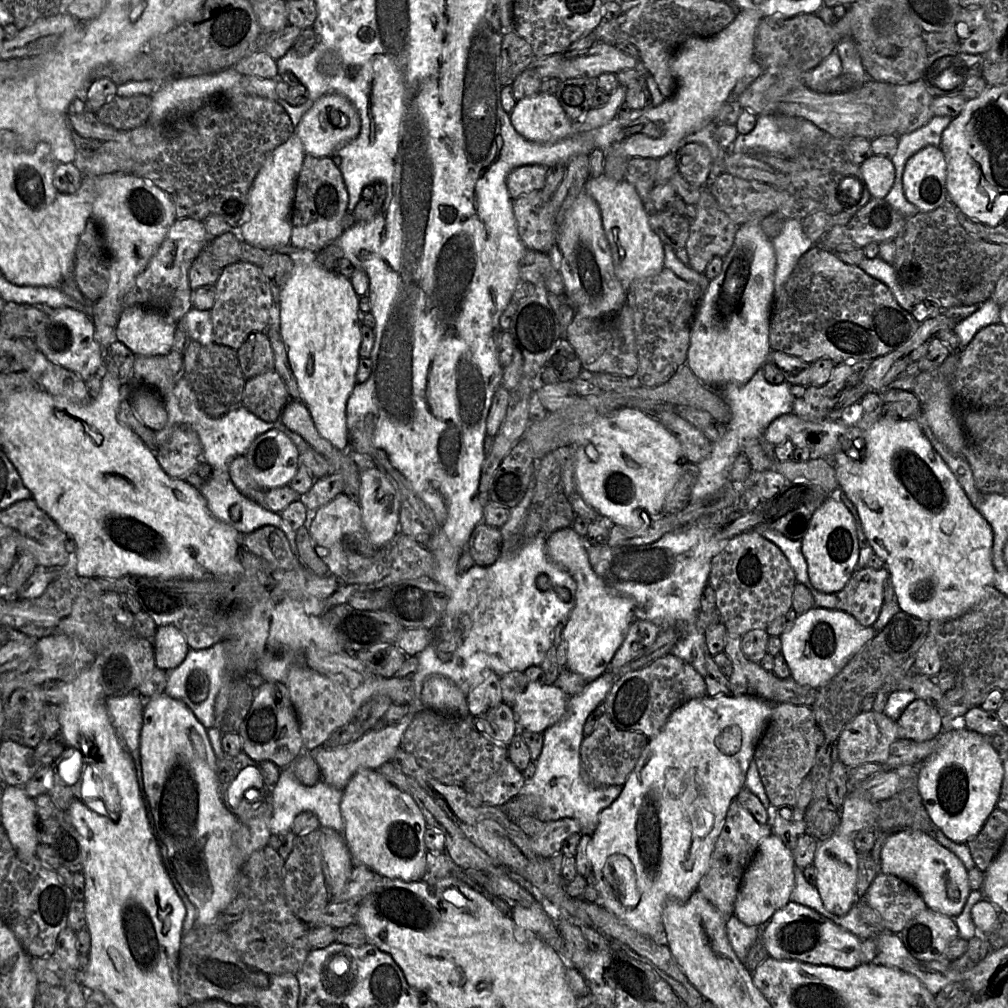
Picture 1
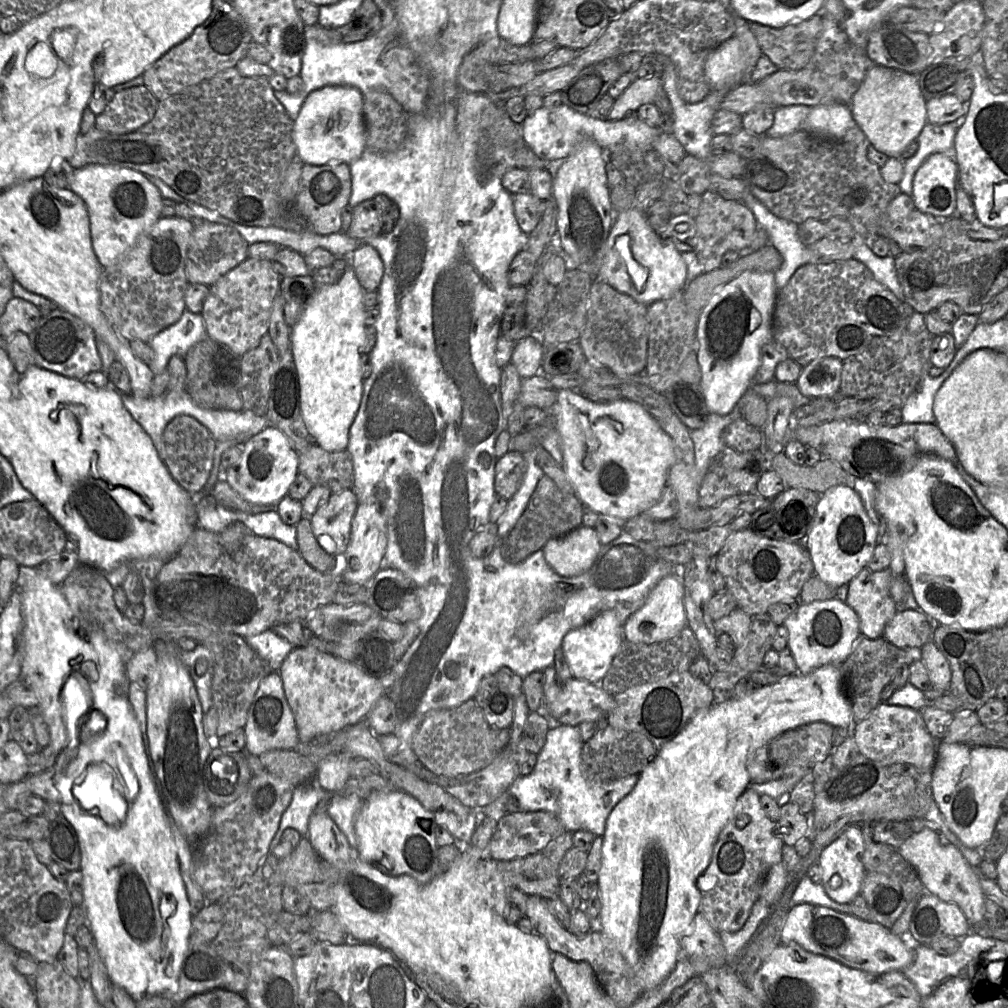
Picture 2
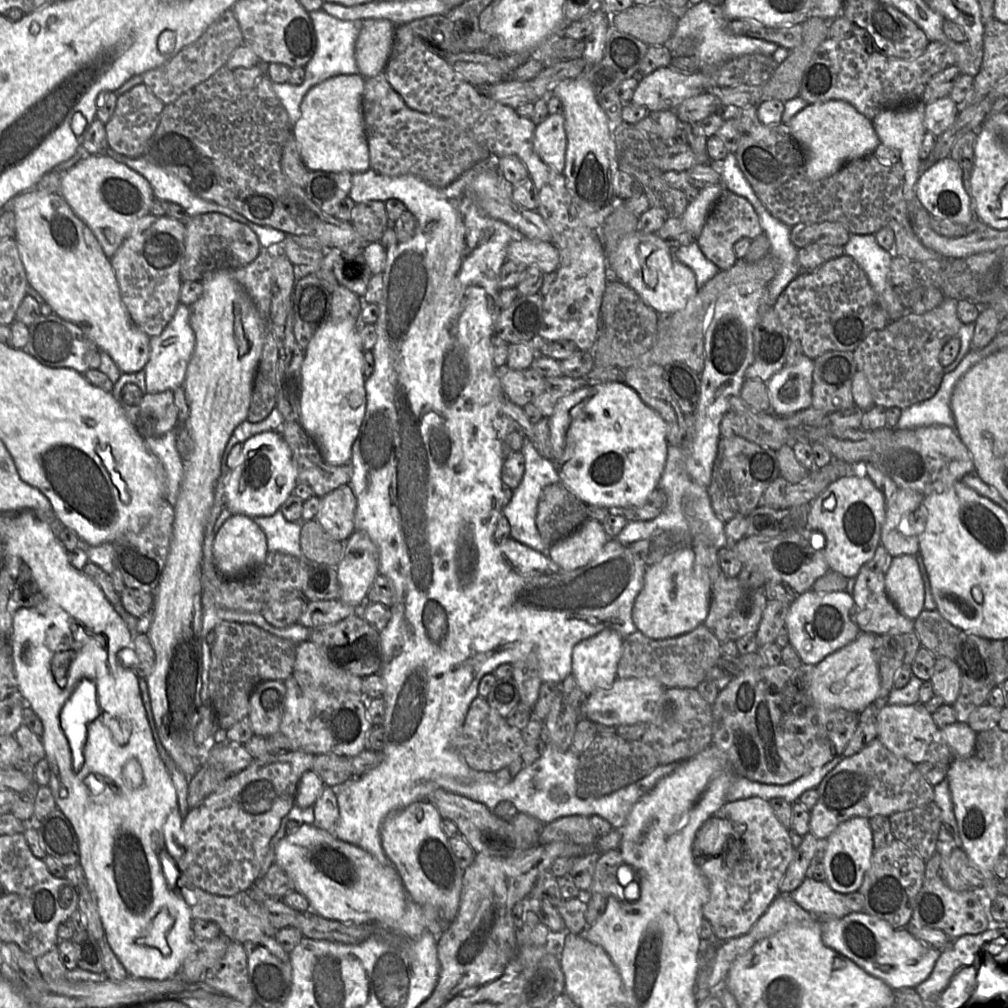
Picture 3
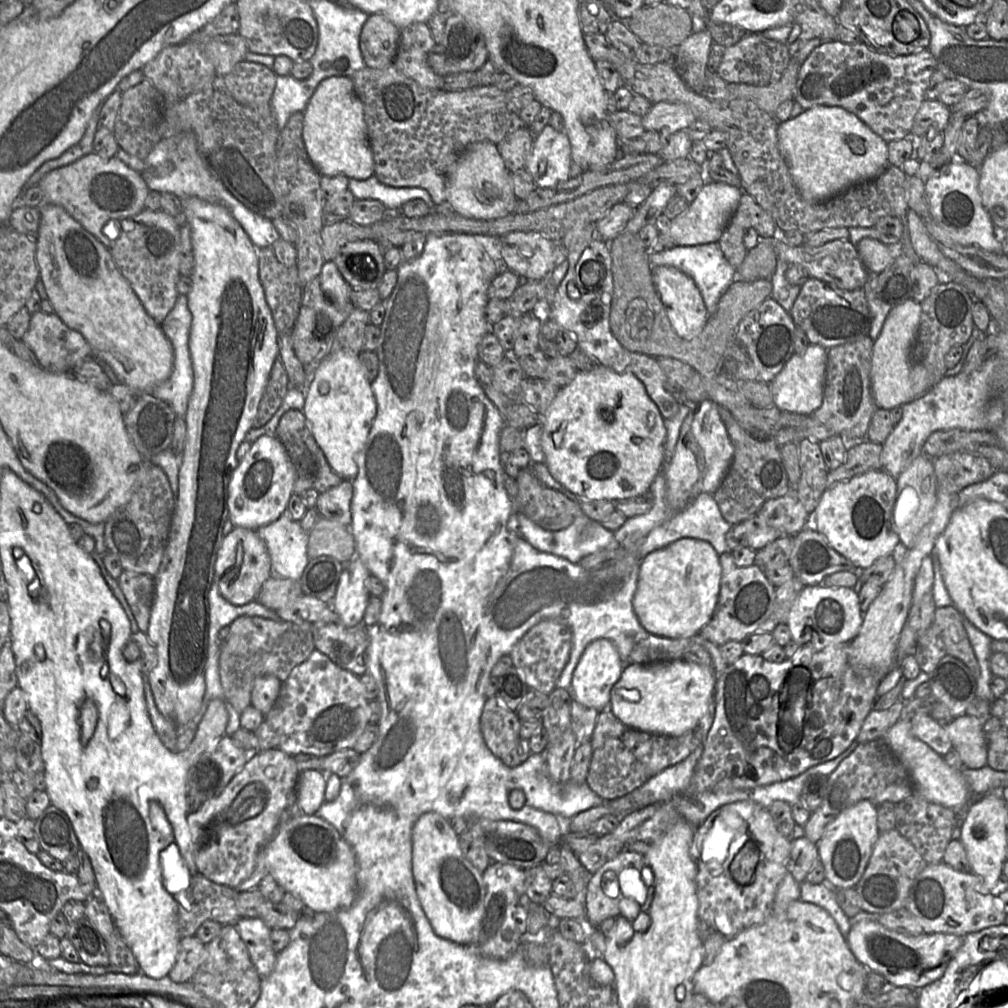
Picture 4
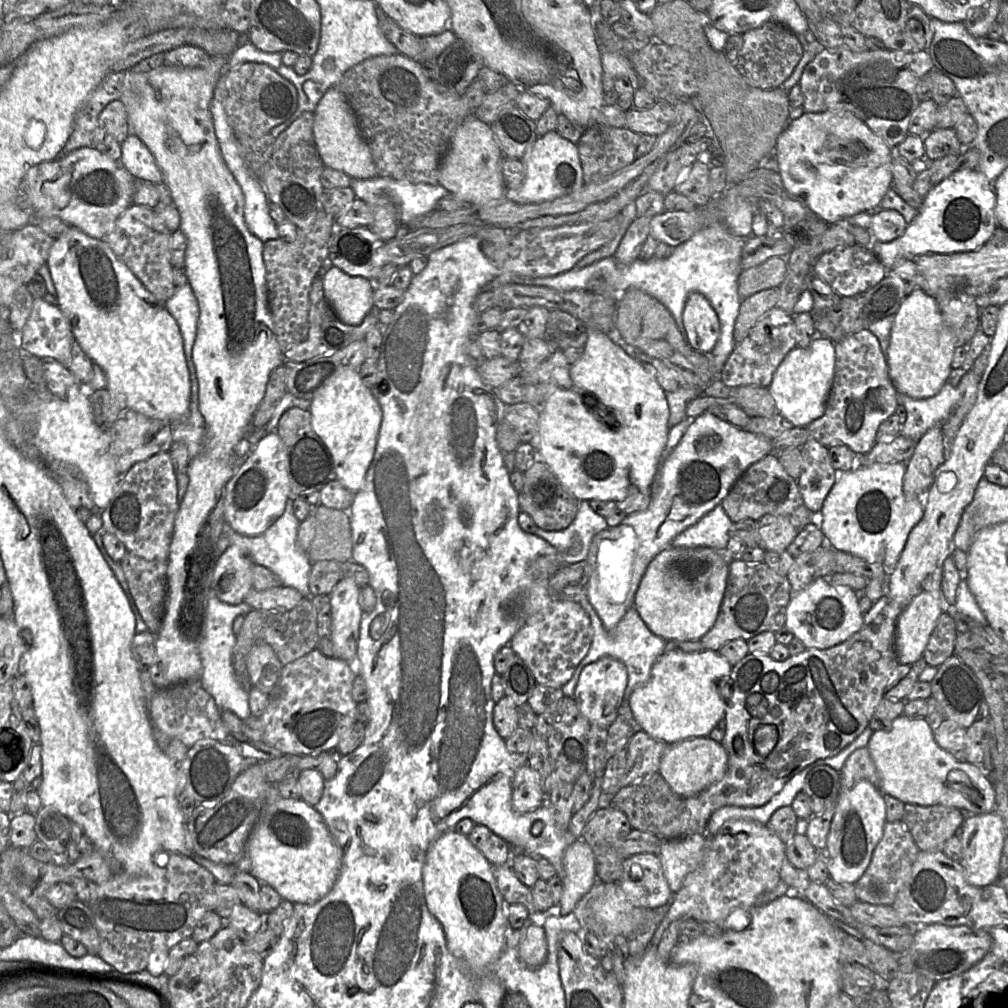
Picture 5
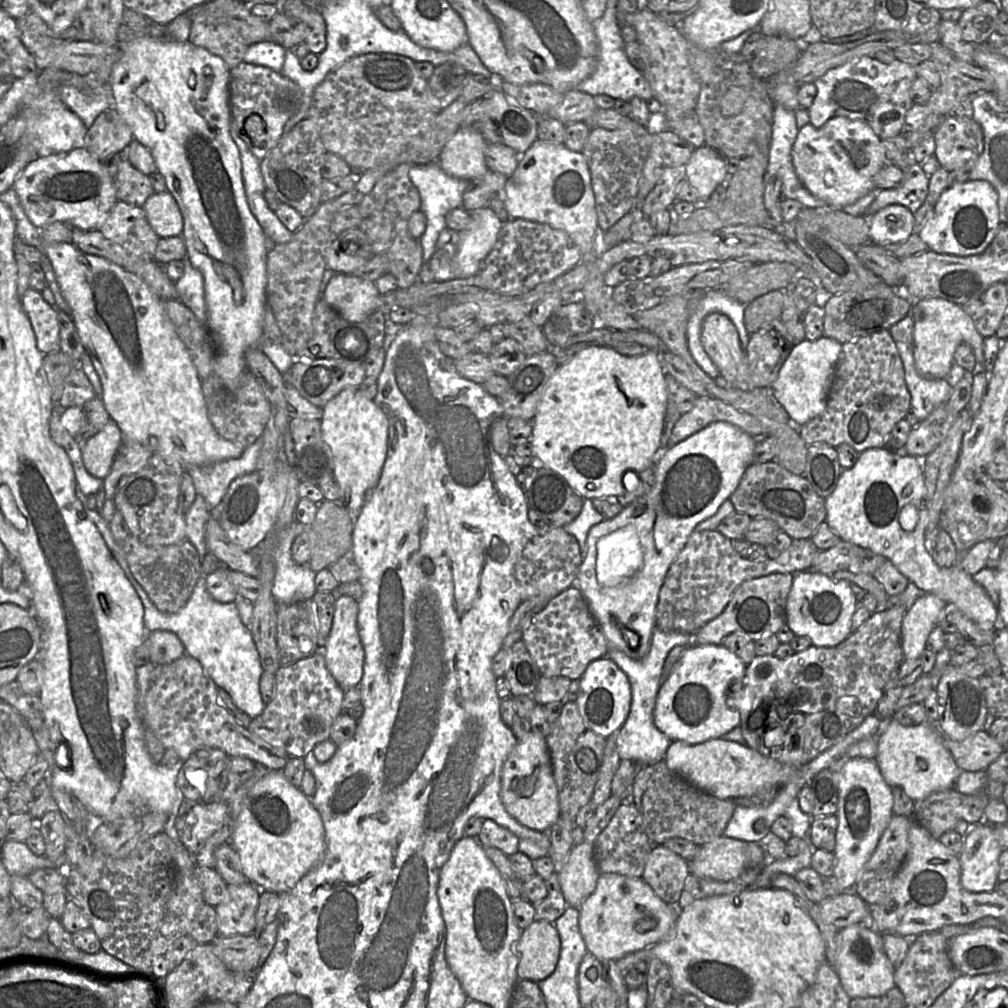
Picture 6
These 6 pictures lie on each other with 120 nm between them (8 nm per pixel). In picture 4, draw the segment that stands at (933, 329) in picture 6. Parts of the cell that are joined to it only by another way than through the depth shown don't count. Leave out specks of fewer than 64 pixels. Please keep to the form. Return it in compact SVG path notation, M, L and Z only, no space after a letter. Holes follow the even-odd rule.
M913 298L893 308L883 325L880 336L874 342L871 390L879 409L891 410L895 406L913 402L932 388L931 375L920 363L915 363L910 356L920 324L921 309L921 303Z

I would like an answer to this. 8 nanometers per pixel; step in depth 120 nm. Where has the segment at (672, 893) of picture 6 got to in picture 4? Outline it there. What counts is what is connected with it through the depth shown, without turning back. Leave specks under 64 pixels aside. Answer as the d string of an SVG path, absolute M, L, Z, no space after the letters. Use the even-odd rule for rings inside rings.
M624 850L615 858L606 862L599 870L593 873L586 894L586 919L585 922L590 927L597 927L606 918L615 918L618 915L627 917L629 914L624 909L624 901L631 900L637 902L642 911L647 911L651 905L654 895L655 878L651 867L648 865L644 855L631 851ZM627 867L634 867L639 872L645 884L645 890L625 890L624 883L627 883L626 878L620 878L620 874ZM627 898L627 899L626 899ZM625 899L625 900L623 900Z

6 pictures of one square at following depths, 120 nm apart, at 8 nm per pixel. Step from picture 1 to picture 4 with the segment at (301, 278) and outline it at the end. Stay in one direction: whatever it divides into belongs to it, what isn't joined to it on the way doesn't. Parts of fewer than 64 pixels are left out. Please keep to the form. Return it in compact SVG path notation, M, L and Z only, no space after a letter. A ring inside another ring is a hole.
M330 351L318 360L302 411L307 427L331 468L343 480L352 481L358 473L356 455L364 447L377 413L371 382L366 377L359 355Z

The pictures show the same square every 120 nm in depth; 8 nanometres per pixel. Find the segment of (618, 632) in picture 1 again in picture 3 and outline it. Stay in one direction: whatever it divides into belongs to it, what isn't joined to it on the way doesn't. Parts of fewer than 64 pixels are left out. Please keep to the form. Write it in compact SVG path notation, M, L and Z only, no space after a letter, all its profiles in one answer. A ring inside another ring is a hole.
M588 518L572 534L554 542L547 555L563 569L575 570L593 560L609 538L601 522ZM611 628L583 639L574 646L572 675L582 692L589 695L612 686L617 679L622 650L623 637Z

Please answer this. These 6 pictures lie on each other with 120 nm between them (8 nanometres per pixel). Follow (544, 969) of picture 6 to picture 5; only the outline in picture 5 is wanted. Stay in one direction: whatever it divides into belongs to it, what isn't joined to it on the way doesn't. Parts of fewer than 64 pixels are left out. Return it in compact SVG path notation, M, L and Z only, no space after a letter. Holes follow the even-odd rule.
M541 922L529 923L519 945L519 955L523 962L532 969L545 963L548 946L545 929Z

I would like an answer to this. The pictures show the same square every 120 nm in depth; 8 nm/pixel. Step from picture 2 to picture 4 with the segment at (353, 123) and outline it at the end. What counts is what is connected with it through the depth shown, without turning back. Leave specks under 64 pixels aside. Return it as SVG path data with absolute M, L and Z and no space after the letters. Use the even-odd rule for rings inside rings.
M331 76L322 80L303 111L302 139L312 164L320 175L343 175L365 180L374 174L374 160L363 105L349 76Z

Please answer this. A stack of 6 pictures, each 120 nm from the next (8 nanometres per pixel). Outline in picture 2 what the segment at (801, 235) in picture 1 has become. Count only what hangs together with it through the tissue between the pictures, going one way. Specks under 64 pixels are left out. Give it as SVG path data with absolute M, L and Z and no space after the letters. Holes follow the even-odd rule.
M749 190L743 203L753 212L758 226L764 228L770 244L783 257L782 266L774 273L777 293L803 265L810 263L810 247L798 235L798 224L780 218L764 206Z

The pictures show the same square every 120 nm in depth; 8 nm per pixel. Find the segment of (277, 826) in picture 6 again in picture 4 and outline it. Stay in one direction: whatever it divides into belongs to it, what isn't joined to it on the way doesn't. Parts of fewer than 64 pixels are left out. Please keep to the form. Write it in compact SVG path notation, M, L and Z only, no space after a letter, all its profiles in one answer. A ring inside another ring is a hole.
M303 815L279 826L265 847L267 872L287 893L298 896L305 909L334 912L351 906L357 896L357 860L335 827L317 815Z

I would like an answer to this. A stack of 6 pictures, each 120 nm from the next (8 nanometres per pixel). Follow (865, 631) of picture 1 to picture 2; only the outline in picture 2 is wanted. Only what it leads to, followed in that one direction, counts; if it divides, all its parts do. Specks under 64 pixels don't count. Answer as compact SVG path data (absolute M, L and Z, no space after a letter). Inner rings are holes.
M836 598L814 601L809 604L799 602L798 608L786 618L783 625L788 631L787 647L793 654L798 673L803 675L807 675L826 664L841 665L851 654L853 647L861 636L858 615L846 602ZM919 609L898 611L887 623L882 638L901 647L920 648L932 641L938 624Z

